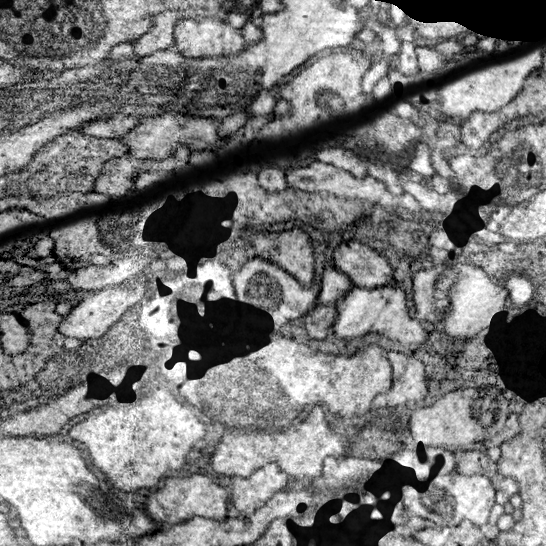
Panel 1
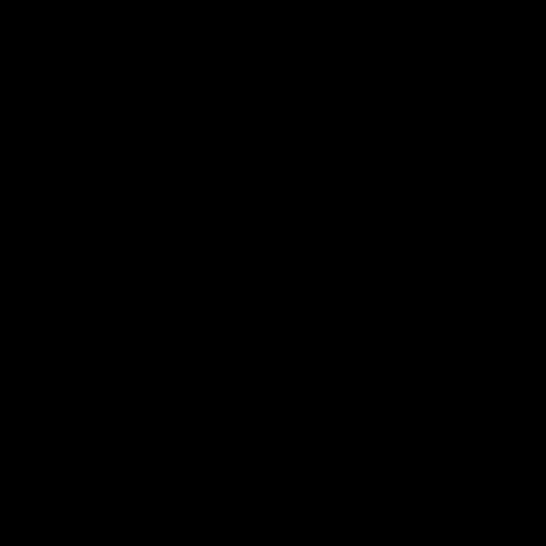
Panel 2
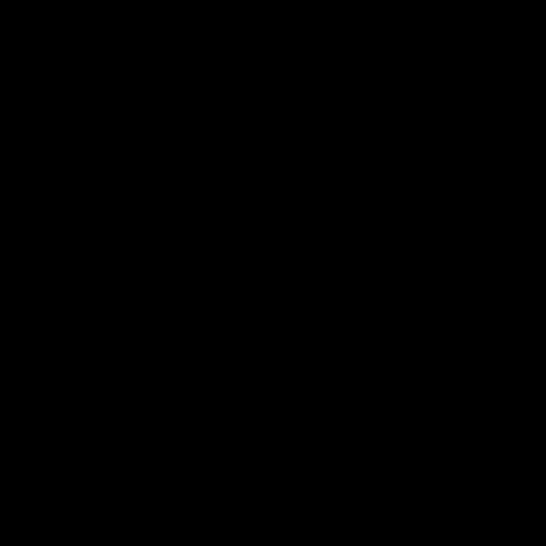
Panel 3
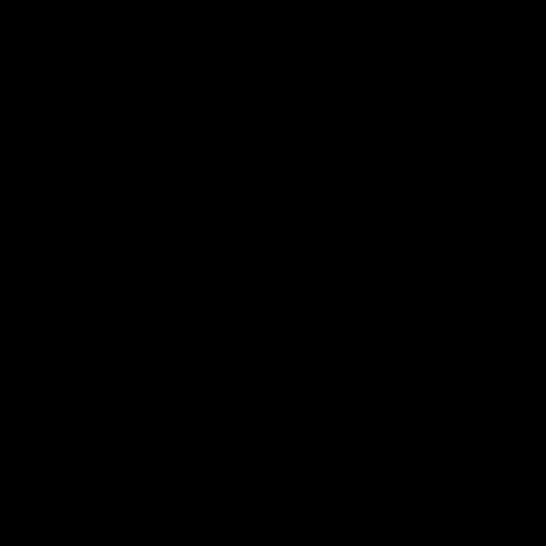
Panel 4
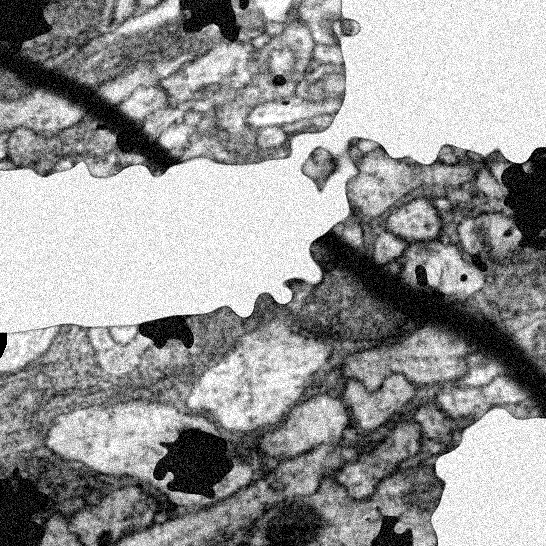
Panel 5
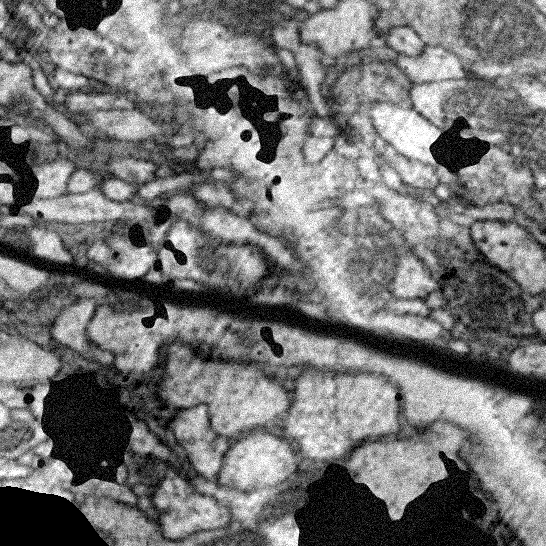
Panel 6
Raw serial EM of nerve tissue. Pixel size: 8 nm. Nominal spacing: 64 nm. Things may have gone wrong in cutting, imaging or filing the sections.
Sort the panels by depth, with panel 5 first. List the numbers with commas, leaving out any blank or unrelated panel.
5, 1, 6

